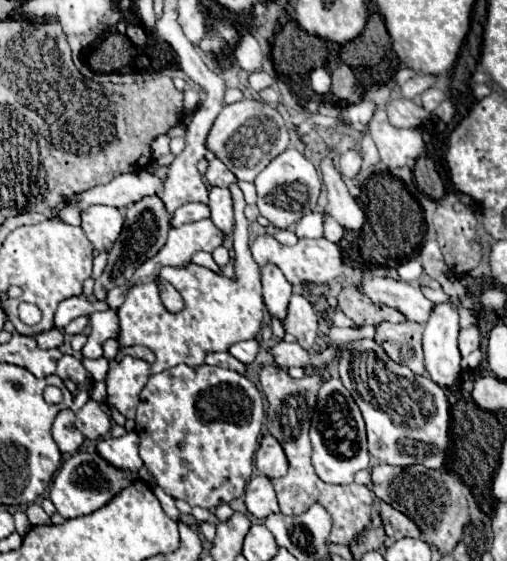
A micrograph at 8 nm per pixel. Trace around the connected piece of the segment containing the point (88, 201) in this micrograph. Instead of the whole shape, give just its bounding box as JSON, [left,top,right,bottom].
[57,169,163,225]

